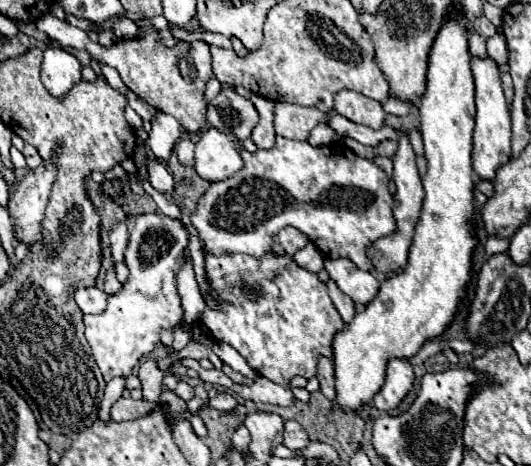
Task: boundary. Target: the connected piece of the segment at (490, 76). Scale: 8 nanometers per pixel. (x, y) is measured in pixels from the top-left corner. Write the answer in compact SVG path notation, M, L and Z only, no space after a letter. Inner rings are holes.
M472 59L472 77L476 87L476 127L474 127L474 171L484 181L494 181L496 169L508 163L510 149L510 123L508 107L500 85L500 71L496 63L486 59Z

